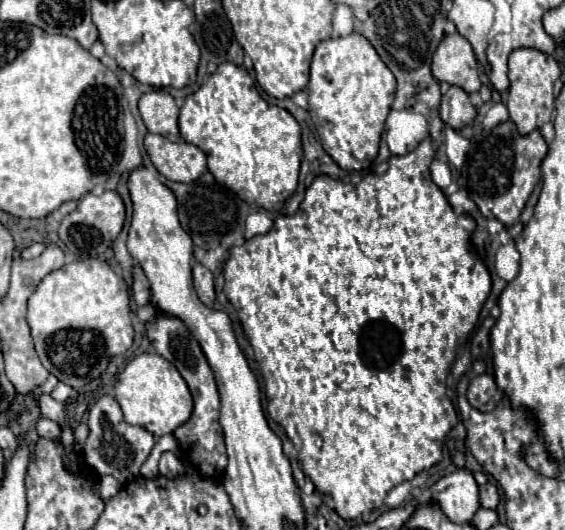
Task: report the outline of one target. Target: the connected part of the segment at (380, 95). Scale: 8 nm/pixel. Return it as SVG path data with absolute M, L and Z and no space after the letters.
M359 33L321 41L313 55L307 93L309 115L323 149L345 171L367 169L379 153L385 119L395 99L395 77L373 45Z

